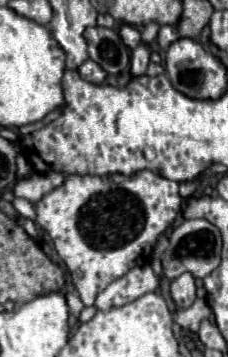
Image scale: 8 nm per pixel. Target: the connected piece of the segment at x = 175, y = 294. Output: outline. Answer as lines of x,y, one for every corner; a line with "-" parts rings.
184,272
182,276
174,278
170,284
170,292
172,292
172,298
178,308
188,308
196,298
194,276
190,272

